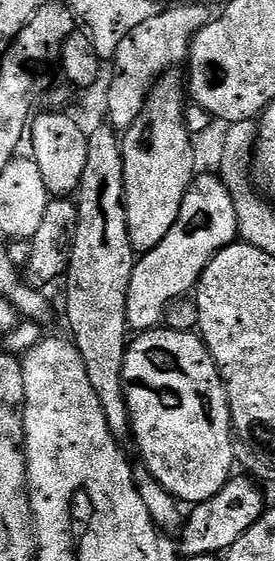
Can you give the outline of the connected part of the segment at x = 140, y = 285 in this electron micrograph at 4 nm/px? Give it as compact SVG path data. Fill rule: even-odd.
M195 176L180 203L176 223L172 223L168 235L164 235L156 247L145 250L133 262L126 297L127 326L134 331L159 328L163 324L166 305L178 298L185 298L197 286L198 276L206 270L214 255L224 246L235 244L237 234L233 199L220 177Z

